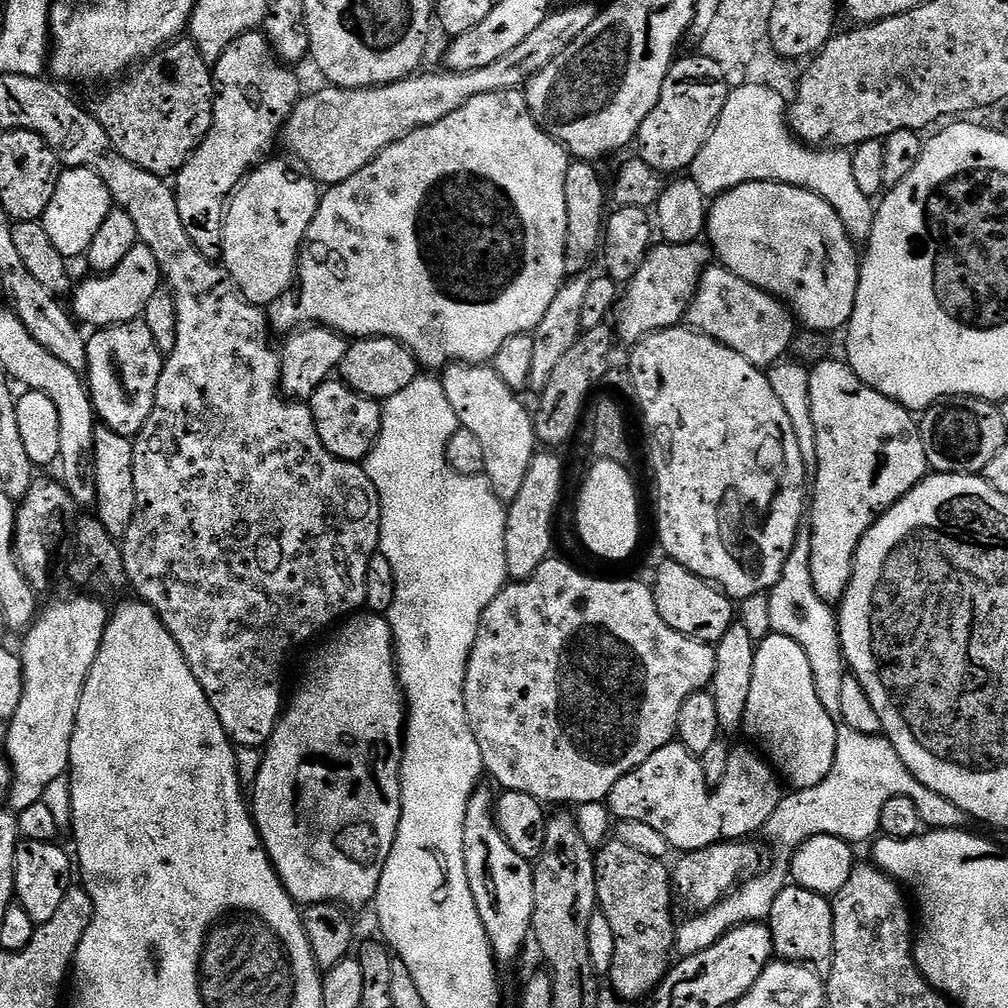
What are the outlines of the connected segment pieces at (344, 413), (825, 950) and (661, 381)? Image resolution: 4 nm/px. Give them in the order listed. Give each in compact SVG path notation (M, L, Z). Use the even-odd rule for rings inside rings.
M329 378L312 395L310 401L314 426L318 430L318 438L322 438L322 446L330 450L339 460L360 462L368 455L368 451L376 445L382 426L382 408L377 401L354 391L349 384L339 378Z
M786 886L774 898L774 910L770 917L772 929L772 947L775 955L781 960L790 960L794 964L806 964L821 974L831 973L832 970L832 931L834 918L832 917L832 902L829 897L819 896L805 888Z
M677 326L675 328L663 328L661 332L652 332L644 337L639 344L631 349L632 352L632 388L636 391L636 400L640 403L640 408L644 411L644 424L648 427L648 440L652 443L652 468L656 471L656 536L660 539L660 544L664 547L664 552L669 561L674 564L686 566L695 576L700 576L708 583L716 585L725 596L733 601L741 602L752 595L765 595L772 591L772 588L782 578L782 570L786 566L786 560L790 558L790 550L794 550L796 536L802 531L803 522L806 520L806 501L810 496L810 469L805 466L802 458L802 450L798 450L798 438L794 438L794 426L790 426L790 417L786 415L786 406L778 402L778 394L770 386L767 375L761 369L755 368L742 354L730 350L724 344L720 344L714 338L704 336L691 326Z

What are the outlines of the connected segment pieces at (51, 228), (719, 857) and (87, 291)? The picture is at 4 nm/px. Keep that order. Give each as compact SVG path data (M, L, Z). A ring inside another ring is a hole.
M70 168L61 171L54 198L50 198L50 206L46 206L42 223L58 254L66 258L83 257L90 242L94 242L94 234L98 234L102 222L106 222L106 214L110 214L113 207L112 195L110 190L106 190L106 182L102 182L94 170Z
M721 842L704 848L701 852L689 852L679 857L676 868L672 872L672 883L675 895L688 908L693 908L693 913L709 912L715 904L720 903L729 892L733 891L745 878L759 873L762 868L760 864L760 852L749 842Z
M136 243L134 250L122 258L122 262L113 272L96 274L93 280L84 280L75 285L71 297L71 311L81 325L93 324L93 329L111 328L114 324L129 324L132 320L141 319L146 310L146 302L154 295L154 290L162 286L162 277L158 258L142 243Z

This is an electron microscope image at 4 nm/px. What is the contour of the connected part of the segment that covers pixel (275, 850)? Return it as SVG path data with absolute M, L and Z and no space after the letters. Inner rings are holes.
M356 614L351 618L345 619L339 625L336 637L329 642L324 648L324 653L316 660L316 665L312 668L312 673L308 676L308 681L301 686L296 692L296 697L287 701L286 707L283 709L280 722L276 725L274 734L270 737L266 747L262 752L260 769L256 775L256 783L250 788L250 811L253 820L256 821L256 828L260 831L260 837L264 843L264 849L267 850L268 856L272 859L272 868L278 874L278 878L282 882L282 886L290 894L290 898L296 901L297 905L307 906L309 904L339 904L349 910L355 908L364 908L373 903L376 899L376 891L378 890L378 882L382 878L382 870L386 866L386 858L390 858L390 850L396 841L398 834L398 822L400 821L400 811L402 810L402 798L400 797L400 758L404 754L404 730L406 727L406 701L404 698L404 689L400 686L400 678L396 671L396 649L392 643L392 628L388 624L387 619L380 614Z

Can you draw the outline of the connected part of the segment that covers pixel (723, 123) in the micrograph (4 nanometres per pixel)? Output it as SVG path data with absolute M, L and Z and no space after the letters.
M765 85L729 91L726 106L722 106L722 114L706 146L694 158L690 178L706 198L718 197L734 186L755 180L793 184L830 202L853 241L867 242L874 226L874 200L862 194L854 178L851 155L844 150L821 150L797 140L788 123L786 103Z

